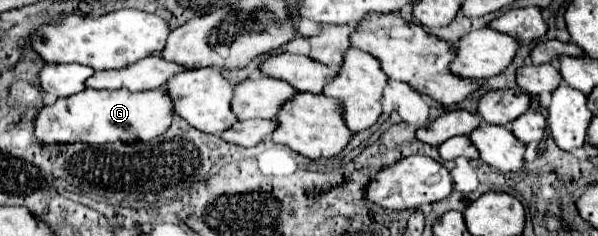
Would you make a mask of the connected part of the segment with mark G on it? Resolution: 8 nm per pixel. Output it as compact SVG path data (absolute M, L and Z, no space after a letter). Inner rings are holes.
M164 87L138 93L132 93L128 89L84 89L76 95L58 99L50 107L42 107L34 117L34 133L42 143L134 143L162 135L170 127L172 115L172 101Z

